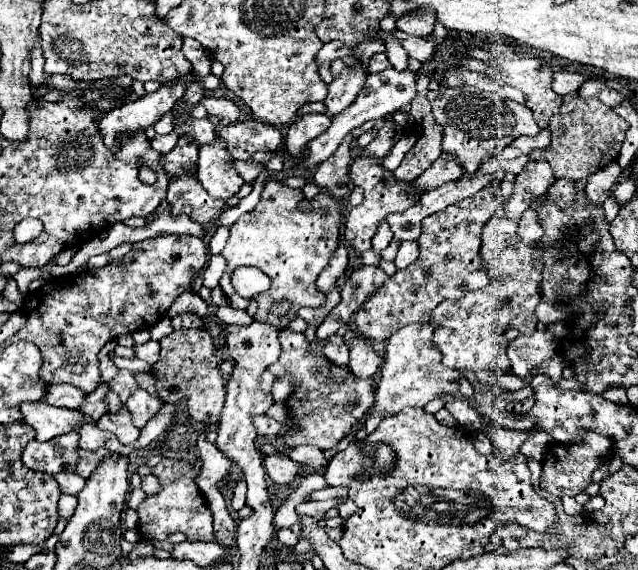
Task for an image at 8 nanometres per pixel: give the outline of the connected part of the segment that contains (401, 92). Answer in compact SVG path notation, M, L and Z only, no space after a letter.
M390 67L390 69L382 71L382 73L368 75L362 91L356 97L356 101L350 107L346 107L342 113L338 113L338 117L332 119L330 129L326 129L326 133L322 133L322 137L316 137L310 143L310 149L306 149L306 157L302 157L302 161L298 161L298 165L306 167L306 169L312 169L312 167L320 165L322 161L326 161L338 149L338 145L342 143L342 139L354 127L360 127L360 125L364 125L370 119L382 119L386 115L394 115L404 105L408 105L414 97L416 97L416 73L412 73L408 69L406 71L396 71L396 69Z

